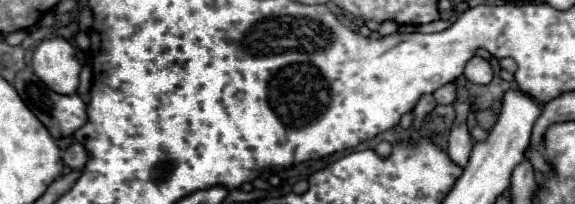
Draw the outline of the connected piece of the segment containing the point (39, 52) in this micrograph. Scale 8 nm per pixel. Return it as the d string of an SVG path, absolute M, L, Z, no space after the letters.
M51 37L39 43L33 53L31 67L35 75L55 93L71 95L79 85L81 65L75 59L75 49L61 37Z

